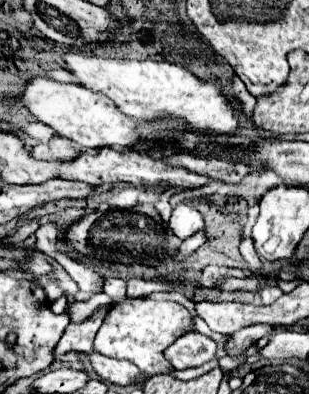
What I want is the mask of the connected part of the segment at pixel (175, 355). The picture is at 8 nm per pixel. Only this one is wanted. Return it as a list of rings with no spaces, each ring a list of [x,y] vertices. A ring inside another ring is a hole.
[[[190,331],[166,347],[164,357],[174,369],[198,367],[216,357],[216,343],[198,331]]]

